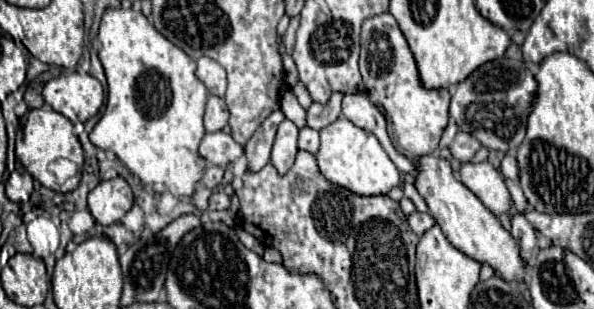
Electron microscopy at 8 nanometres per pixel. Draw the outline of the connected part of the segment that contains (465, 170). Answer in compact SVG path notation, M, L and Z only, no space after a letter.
M463 163L459 169L461 175L461 183L473 191L481 203L495 215L509 211L509 203L511 203L511 195L505 187L505 179L503 175L489 163Z

